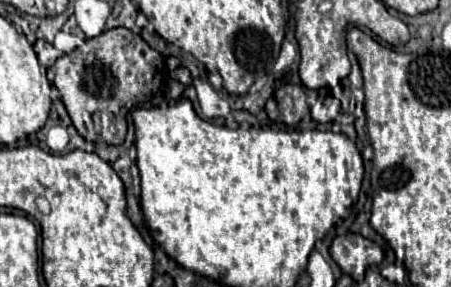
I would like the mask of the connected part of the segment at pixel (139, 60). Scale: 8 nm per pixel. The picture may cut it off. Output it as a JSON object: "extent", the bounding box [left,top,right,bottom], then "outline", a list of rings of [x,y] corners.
{"extent":[53,28,167,146],"outline":[[[113,28],[95,38],[87,38],[73,52],[57,58],[57,62],[53,64],[53,74],[55,74],[53,84],[61,92],[61,100],[71,116],[75,130],[87,142],[119,146],[125,140],[129,110],[153,100],[153,96],[161,90],[161,84],[165,80],[165,70],[167,70],[165,58],[157,50],[153,50],[139,34],[133,34],[127,28]]]}

